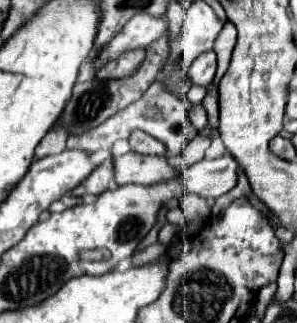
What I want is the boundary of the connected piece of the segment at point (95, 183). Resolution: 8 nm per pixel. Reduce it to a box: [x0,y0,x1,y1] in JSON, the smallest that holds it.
[72,157,114,195]

